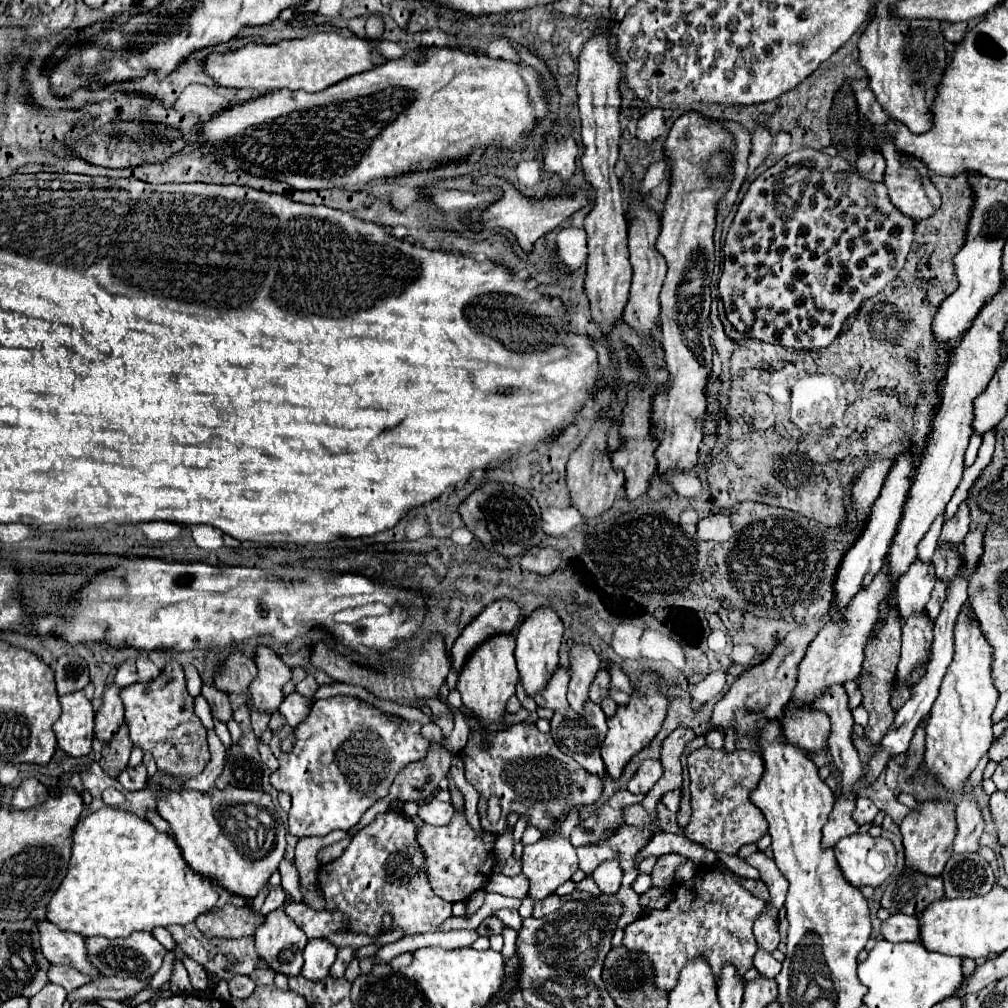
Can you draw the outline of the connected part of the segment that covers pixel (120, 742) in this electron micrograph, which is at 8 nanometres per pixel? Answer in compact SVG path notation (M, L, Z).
M122 723L120 731L116 731L112 741L102 747L102 759L100 759L102 769L110 777L116 777L116 773L120 769L124 769L124 765L128 763L130 749L132 749L132 741L130 741L130 735L128 735L128 727L126 727L126 723Z

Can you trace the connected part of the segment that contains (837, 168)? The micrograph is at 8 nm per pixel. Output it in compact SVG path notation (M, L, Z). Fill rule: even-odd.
M802 147L780 159L764 171L746 191L724 243L724 271L718 281L718 293L726 309L728 321L736 331L752 339L794 349L828 347L840 333L848 315L862 301L870 299L896 279L904 267L904 259L914 241L914 223L910 217L896 211L888 199L884 183L862 179L856 169L842 157L828 157L818 149ZM788 167L810 167L802 197L796 203L796 213L780 215L776 197L780 193L782 171Z

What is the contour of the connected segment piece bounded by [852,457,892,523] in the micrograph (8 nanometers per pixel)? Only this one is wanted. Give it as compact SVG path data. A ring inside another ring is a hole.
M878 457L852 483L852 507L854 507L860 523L866 523L866 519L870 515L870 505L876 501L890 467L892 467L890 459Z

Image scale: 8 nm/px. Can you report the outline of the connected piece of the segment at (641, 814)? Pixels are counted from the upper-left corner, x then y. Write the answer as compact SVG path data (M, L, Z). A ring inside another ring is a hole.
M632 805L624 811L624 823L626 825L644 825L644 823L650 823L650 817L646 815L642 805Z

